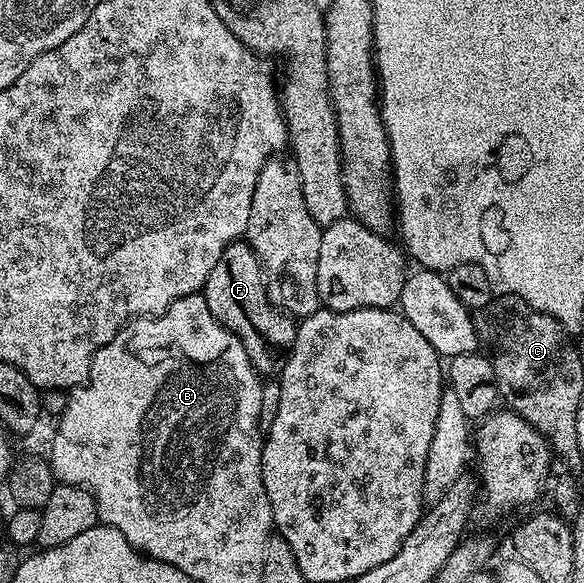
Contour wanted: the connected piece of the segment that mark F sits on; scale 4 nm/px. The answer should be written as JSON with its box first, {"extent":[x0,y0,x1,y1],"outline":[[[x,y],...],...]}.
{"extent":[203,239,298,378],"outline":[[[239,239],[226,246],[219,262],[215,262],[215,270],[211,270],[207,278],[203,295],[217,321],[241,339],[243,350],[247,350],[247,358],[251,358],[251,366],[258,376],[273,378],[285,369],[297,337],[298,321],[270,302],[261,261],[248,242]]]}

